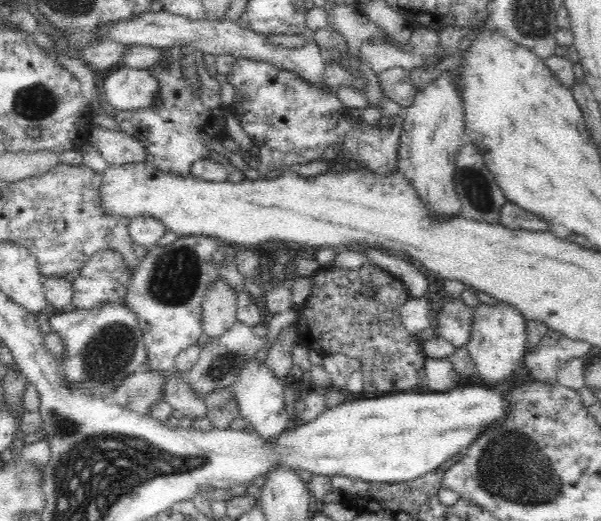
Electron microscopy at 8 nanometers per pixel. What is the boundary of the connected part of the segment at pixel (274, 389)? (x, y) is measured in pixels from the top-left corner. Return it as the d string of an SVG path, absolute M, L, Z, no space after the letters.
M253 360L245 364L245 368L241 368L235 382L230 386L240 416L249 424L248 428L257 433L261 439L275 440L292 426L285 411L284 385L282 379L277 378L265 363Z

